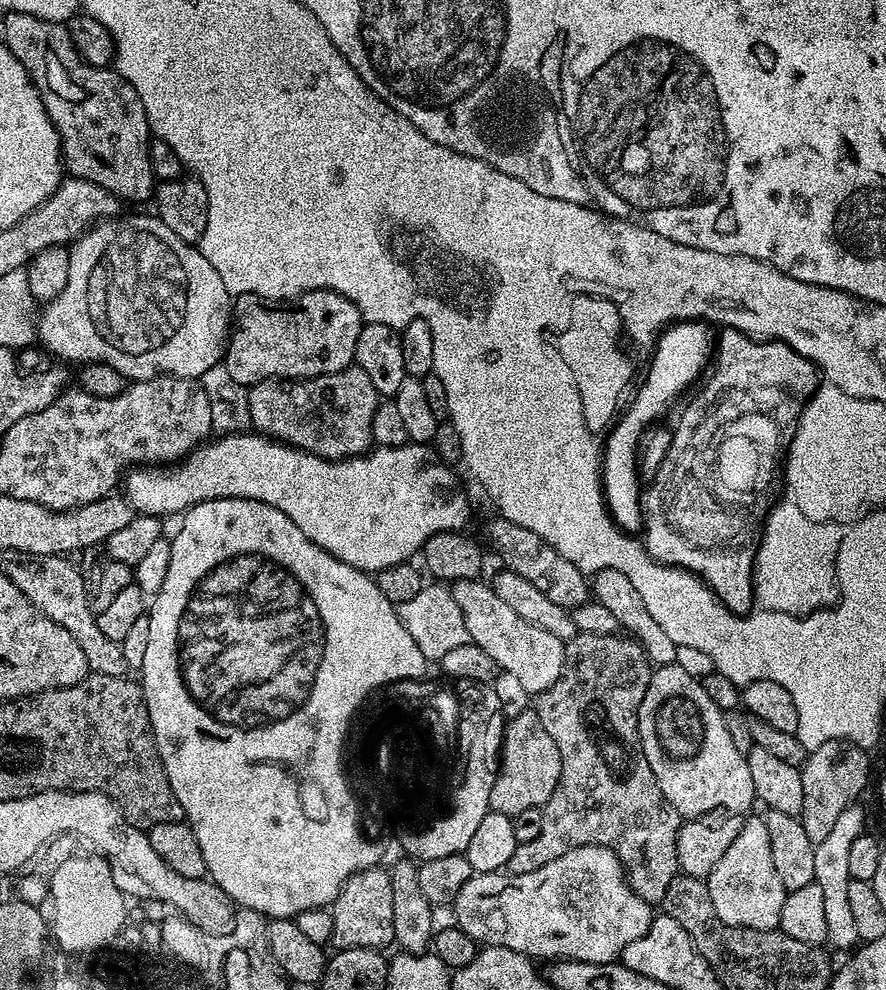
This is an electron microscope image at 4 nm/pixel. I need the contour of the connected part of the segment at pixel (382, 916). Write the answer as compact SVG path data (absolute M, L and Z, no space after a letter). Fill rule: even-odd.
M377 866L374 868L364 868L360 872L355 872L352 877L340 888L340 893L330 905L330 911L334 918L334 934L331 943L337 949L342 948L374 948L377 950L387 949L387 944L394 941L394 893L390 887L391 871L387 867Z

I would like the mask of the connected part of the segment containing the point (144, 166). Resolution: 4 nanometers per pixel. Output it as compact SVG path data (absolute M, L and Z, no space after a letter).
M7 13L3 17L4 36L2 43L22 62L28 76L36 83L42 102L46 106L46 114L60 135L60 151L62 168L69 177L77 176L86 182L94 182L110 194L114 194L122 202L128 200L153 199L157 179L150 166L150 129L146 110L142 110L142 102L130 86L120 77L119 72L111 67L99 68L97 64L88 64L76 52L74 42L70 42L70 34L64 24L55 24L42 18L34 18L30 14Z

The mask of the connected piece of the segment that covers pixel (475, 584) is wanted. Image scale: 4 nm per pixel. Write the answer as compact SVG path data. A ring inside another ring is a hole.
M483 579L457 580L451 585L454 602L458 602L462 610L462 618L466 618L466 630L471 643L482 646L494 662L498 662L501 672L514 674L519 684L530 694L545 692L564 673L565 641L554 638L542 626L534 626L526 622L526 618L514 614L511 606L506 606L502 598L492 588L491 583Z

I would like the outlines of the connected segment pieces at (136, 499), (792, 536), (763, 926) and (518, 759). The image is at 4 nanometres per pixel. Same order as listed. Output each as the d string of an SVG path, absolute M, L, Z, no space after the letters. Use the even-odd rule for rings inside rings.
M237 434L209 439L195 452L172 467L136 466L127 473L126 499L137 513L167 518L193 508L203 500L260 500L282 510L322 550L361 572L375 574L386 566L402 564L423 549L424 543L439 532L467 529L472 508L468 496L460 492L456 476L426 444L411 442L389 448L373 447L363 456L349 460L324 460L291 444L281 444L263 434Z
M784 500L772 516L772 524L768 524L768 536L764 536L761 549L764 560L756 564L757 589L752 600L760 600L761 606L770 612L807 609L815 614L823 608L836 607L836 584L832 584L824 572L816 572L816 568L824 564L824 540L812 540L812 532L820 532L824 520L828 518L812 518L812 508L808 516L802 506L796 508L792 500ZM816 524L820 524L820 528L816 528ZM807 604L808 608L804 608Z
M749 815L744 820L738 838L734 838L730 850L718 858L718 866L710 870L706 883L710 890L710 902L714 902L714 914L718 914L726 926L774 932L780 927L782 902L786 902L789 893L774 870L770 834L766 834L764 816L756 815Z
M535 710L511 717L504 726L504 742L498 748L498 771L494 790L490 790L490 809L498 814L517 816L522 810L543 808L554 794L562 774L562 758L554 738L546 734L542 718Z

